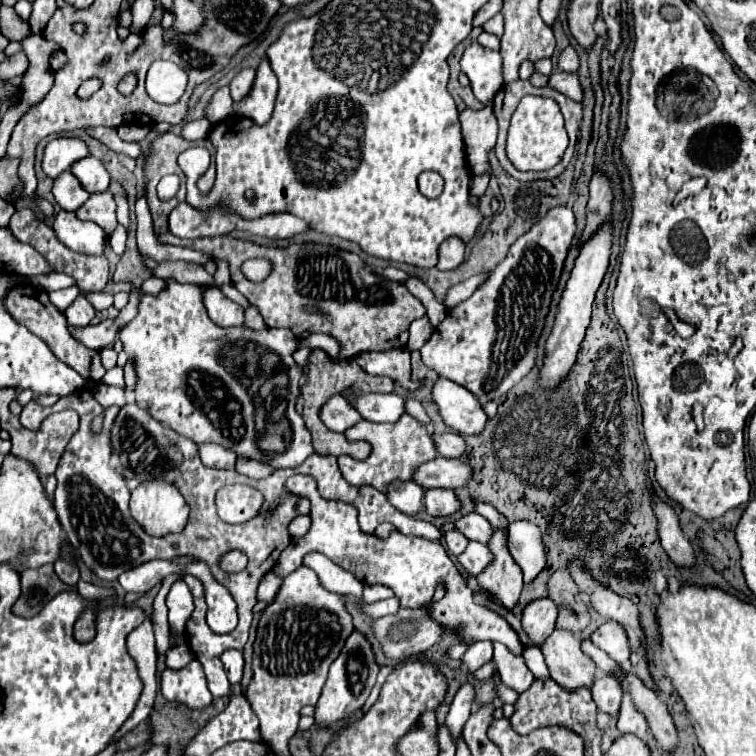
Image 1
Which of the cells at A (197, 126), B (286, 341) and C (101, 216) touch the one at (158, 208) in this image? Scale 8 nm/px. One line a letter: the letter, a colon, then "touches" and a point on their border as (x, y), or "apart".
A: touches (192, 140)
B: touches (284, 328)
C: apart

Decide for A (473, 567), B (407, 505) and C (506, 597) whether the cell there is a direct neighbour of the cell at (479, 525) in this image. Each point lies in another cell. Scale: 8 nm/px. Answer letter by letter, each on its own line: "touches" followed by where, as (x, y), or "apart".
A: touches (478, 541)
B: apart
C: touches (490, 536)

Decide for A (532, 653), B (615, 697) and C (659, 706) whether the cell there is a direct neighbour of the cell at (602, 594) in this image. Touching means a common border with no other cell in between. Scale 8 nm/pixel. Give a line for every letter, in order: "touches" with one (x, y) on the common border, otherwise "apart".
A: apart
B: apart
C: touches (646, 685)

